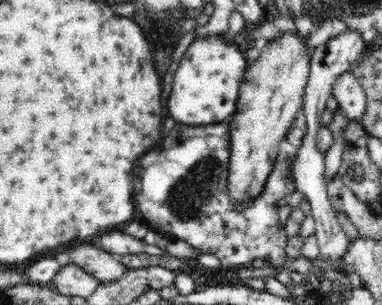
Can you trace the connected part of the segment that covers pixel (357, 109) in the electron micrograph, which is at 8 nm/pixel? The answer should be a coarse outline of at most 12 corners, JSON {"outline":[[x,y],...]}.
{"outline":[[350,71],[339,75],[332,94],[348,121],[361,119],[366,95]]}

